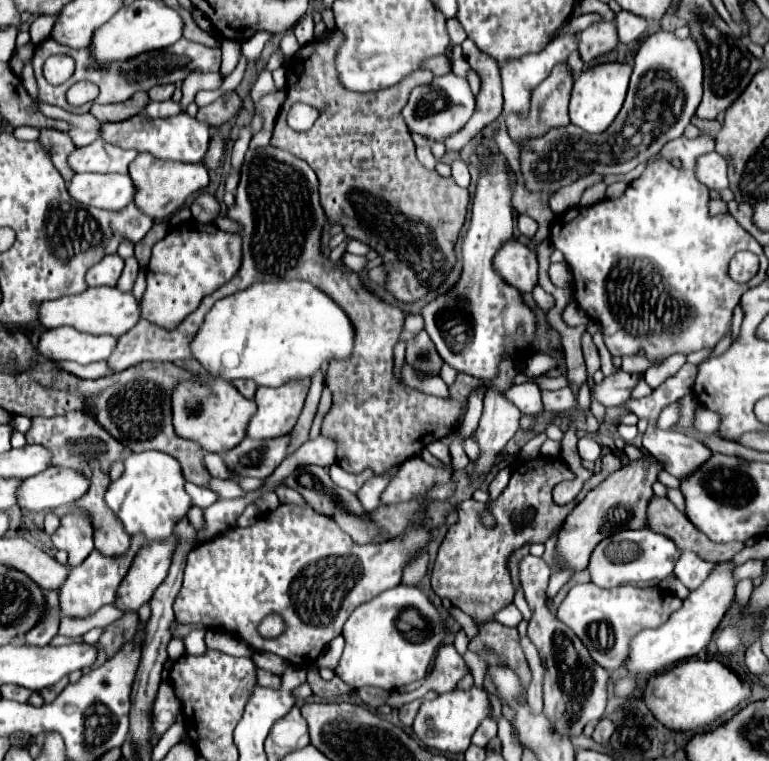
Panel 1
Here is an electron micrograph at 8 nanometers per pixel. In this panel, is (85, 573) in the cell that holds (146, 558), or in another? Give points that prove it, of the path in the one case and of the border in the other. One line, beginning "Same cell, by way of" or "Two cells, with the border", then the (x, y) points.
Two cells, with the border (114, 604), (119, 587), (127, 576), (137, 551), (144, 546)

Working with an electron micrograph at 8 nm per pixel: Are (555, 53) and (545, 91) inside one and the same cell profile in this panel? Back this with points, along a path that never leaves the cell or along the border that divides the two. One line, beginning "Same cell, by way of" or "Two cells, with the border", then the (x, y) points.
Two cells, with the border (506, 117), (510, 115), (526, 116), (530, 109), (532, 90), (535, 90), (535, 87), (541, 81), (550, 76), (551, 71), (558, 64), (566, 62)

